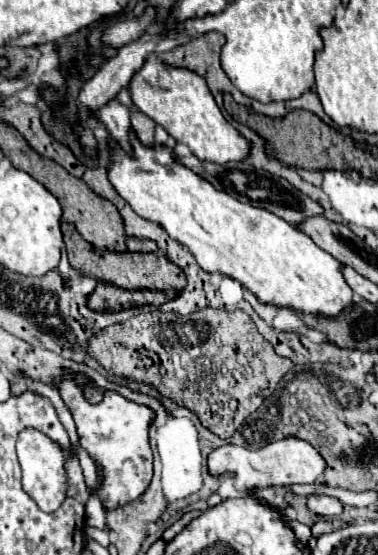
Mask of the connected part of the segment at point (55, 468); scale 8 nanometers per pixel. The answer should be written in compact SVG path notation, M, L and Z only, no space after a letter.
M32 429L20 433L20 437L16 441L16 453L18 453L20 467L22 467L24 493L28 493L42 511L46 511L46 513L56 511L60 507L60 503L64 501L64 491L66 491L64 459L68 455L64 451L60 451L60 447L56 447L56 443L52 443L52 439L48 439L44 433L32 431Z

